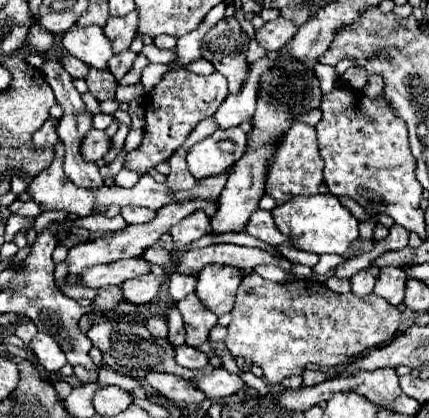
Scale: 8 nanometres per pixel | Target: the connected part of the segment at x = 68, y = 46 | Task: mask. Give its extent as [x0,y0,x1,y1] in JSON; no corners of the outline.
[61,26,113,70]

